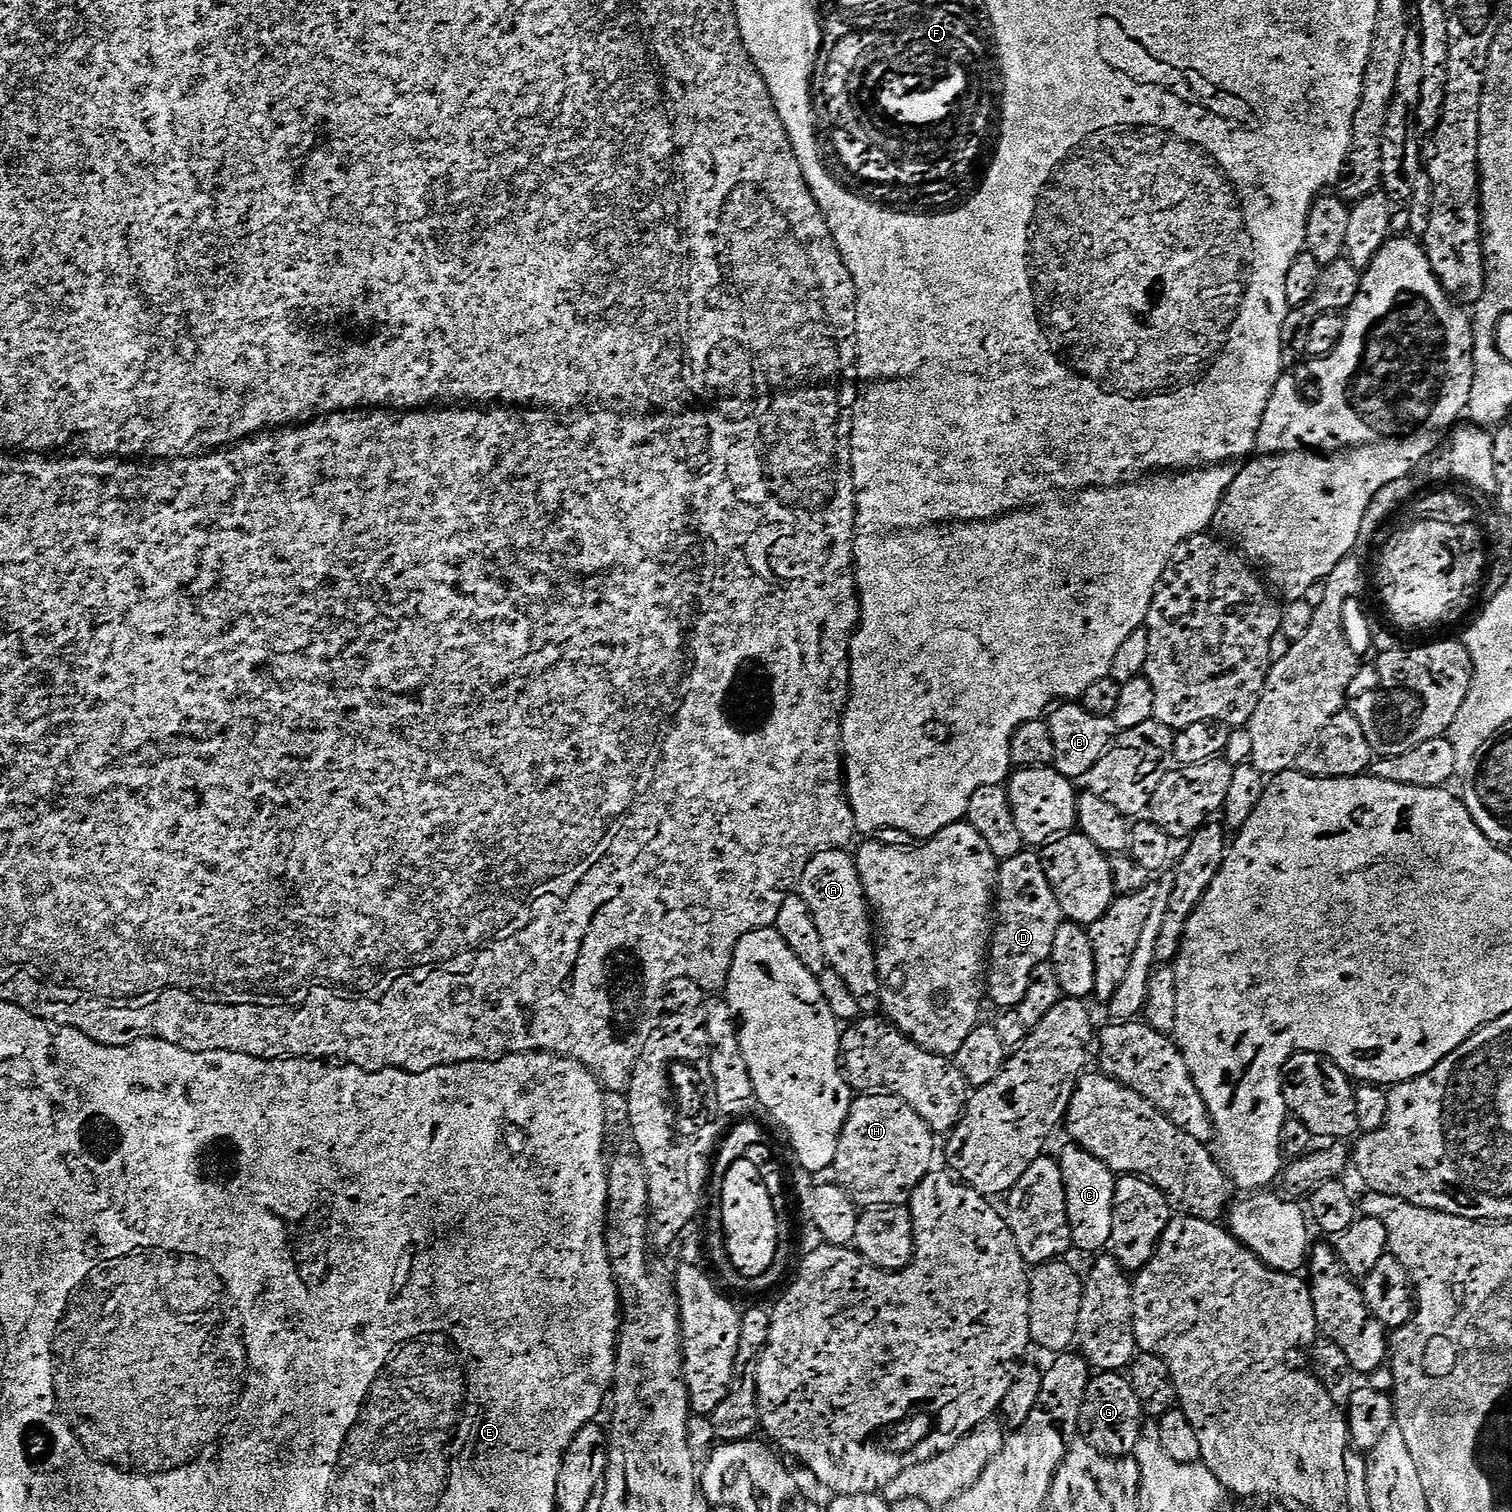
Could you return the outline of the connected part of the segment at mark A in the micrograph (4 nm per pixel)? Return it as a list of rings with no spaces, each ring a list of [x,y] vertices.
[[[843,849],[819,852],[801,872],[798,894],[814,918],[829,969],[834,970],[851,996],[860,1003],[861,1011],[873,1011],[877,1007],[880,992],[874,924],[855,857]]]

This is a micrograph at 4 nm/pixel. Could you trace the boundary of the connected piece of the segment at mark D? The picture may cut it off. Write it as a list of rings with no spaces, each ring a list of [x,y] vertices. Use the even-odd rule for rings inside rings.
[[[1035,851],[1019,852],[999,865],[998,895],[994,900],[995,924],[990,941],[990,963],[986,968],[990,977],[986,996],[997,1004],[997,1009],[1019,1009],[1022,998],[1026,998],[1034,970],[1052,959],[1054,938],[1062,923],[1062,907],[1054,890],[1048,892],[1049,886],[1043,862]],[[1036,888],[1044,888],[1044,892],[1036,892]]]

